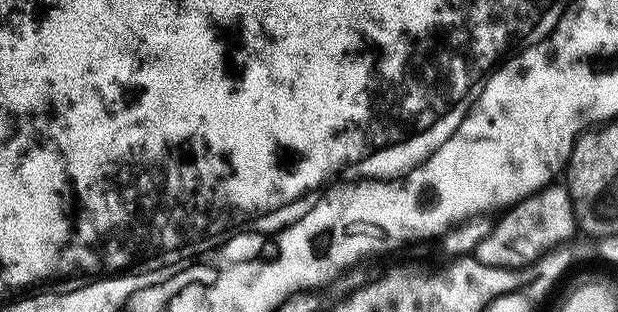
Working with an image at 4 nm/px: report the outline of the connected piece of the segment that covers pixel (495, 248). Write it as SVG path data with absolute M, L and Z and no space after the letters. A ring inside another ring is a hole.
M564 184L543 186L536 194L507 207L500 217L493 223L486 240L482 240L474 252L478 261L494 268L517 270L520 266L529 266L543 254L549 254L555 246L571 243L572 233L578 230L572 198Z

